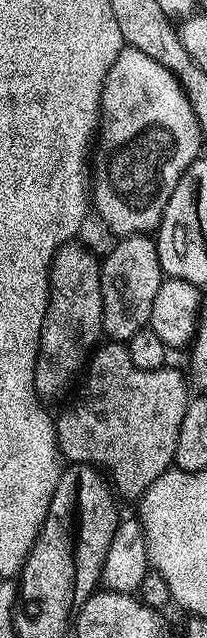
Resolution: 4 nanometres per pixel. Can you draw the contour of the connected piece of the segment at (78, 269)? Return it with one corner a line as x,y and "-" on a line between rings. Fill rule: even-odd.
79,241
61,245
55,251
51,272
47,275
47,316
35,366
35,392
40,400
61,398
71,378
84,370
89,356
100,342
103,335
100,266
97,255
95,259
94,253
82,247

